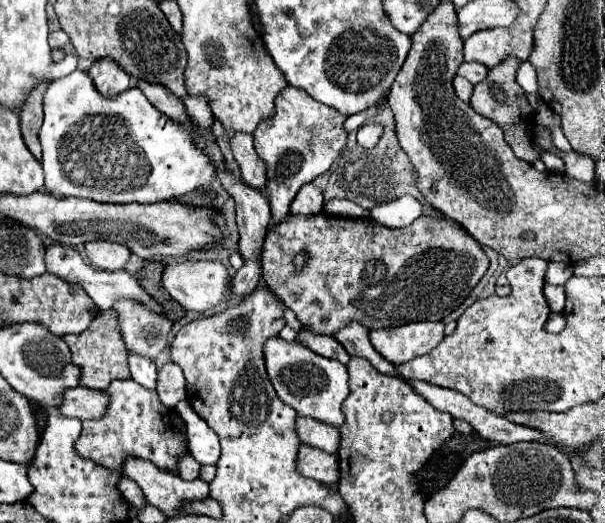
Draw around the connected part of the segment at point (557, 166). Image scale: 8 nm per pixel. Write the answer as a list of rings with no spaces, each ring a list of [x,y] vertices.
[[[544,152],[544,154],[542,154],[542,162],[546,164],[546,170],[548,170],[548,172],[564,174],[564,162],[562,162],[562,158],[558,158],[556,154],[548,154],[548,152]]]

